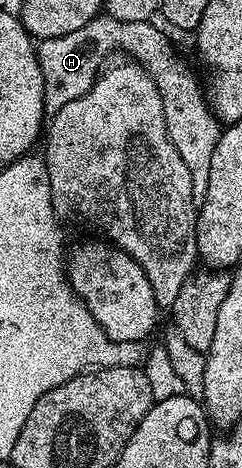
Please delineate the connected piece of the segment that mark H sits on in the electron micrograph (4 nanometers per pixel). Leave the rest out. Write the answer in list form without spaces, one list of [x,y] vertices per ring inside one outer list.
[[[100,16],[89,20],[85,28],[69,32],[69,36],[44,38],[38,43],[37,53],[41,64],[41,76],[45,80],[45,104],[43,113],[53,116],[69,100],[77,100],[89,92],[95,79],[101,73],[99,61],[107,58],[115,50],[115,42],[124,50],[128,59],[134,60],[147,71],[147,75],[157,84],[161,92],[161,104],[165,108],[165,124],[173,148],[181,152],[185,168],[189,168],[189,180],[193,180],[193,197],[201,200],[209,188],[209,164],[213,164],[213,148],[221,133],[221,123],[211,110],[204,87],[181,59],[175,55],[171,42],[154,26],[154,21],[127,23],[110,16]]]

